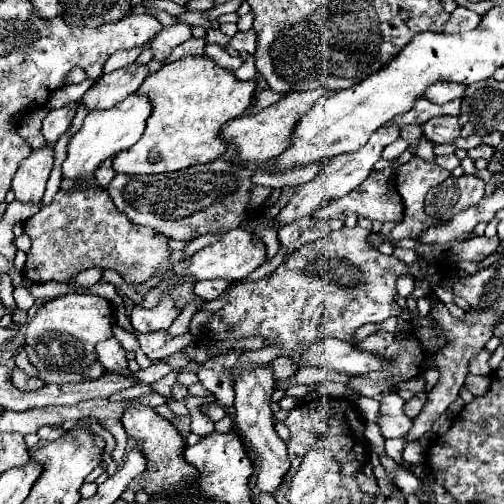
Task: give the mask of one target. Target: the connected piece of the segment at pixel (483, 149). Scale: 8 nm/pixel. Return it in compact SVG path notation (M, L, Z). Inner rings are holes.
M480 144L478 148L472 148L472 150L468 150L468 156L470 156L472 160L476 160L476 158L490 160L490 158L492 158L492 154L494 154L494 148L492 148L492 146L488 146L488 144Z

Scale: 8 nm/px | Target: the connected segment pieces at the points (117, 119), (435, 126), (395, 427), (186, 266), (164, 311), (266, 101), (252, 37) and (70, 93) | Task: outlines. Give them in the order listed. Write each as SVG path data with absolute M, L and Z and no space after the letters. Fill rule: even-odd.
M130 94L114 108L92 110L86 116L84 126L68 142L68 156L62 164L62 176L74 180L80 186L90 182L94 178L94 172L100 168L104 160L112 158L118 150L130 148L132 144L136 144L136 140L140 140L148 116L150 116L150 102L138 94Z
M436 116L428 120L422 128L426 138L438 144L450 144L460 136L460 124L456 116Z
M390 392L382 398L382 406L380 406L380 430L384 438L404 438L408 434L408 430L412 428L412 418L406 416L404 412L404 400Z
M236 228L236 230L230 230L228 234L224 234L224 238L220 242L198 250L190 260L178 262L178 276L192 276L196 282L216 280L216 278L222 278L226 282L236 282L236 280L248 276L252 270L256 270L264 262L264 258L266 258L266 248L256 246L256 242L252 242L250 232Z
M164 298L154 310L134 306L130 322L136 332L154 332L154 330L168 330L176 316L178 310L174 308L174 302L170 298Z
M264 88L264 90L258 90L258 92L256 92L256 98L254 98L254 102L252 102L252 106L248 108L248 112L246 112L246 114L254 116L254 114L262 112L264 108L268 108L268 106L276 104L276 102L278 102L280 98L282 98L282 94L276 94L276 92L272 92L270 88Z
M250 30L250 32L236 32L236 36L230 40L230 48L236 50L236 52L246 50L246 52L254 54L254 50L256 50L256 34L254 34L254 30Z
M88 78L80 84L65 85L50 95L44 107L56 109L78 102L93 84L94 80Z

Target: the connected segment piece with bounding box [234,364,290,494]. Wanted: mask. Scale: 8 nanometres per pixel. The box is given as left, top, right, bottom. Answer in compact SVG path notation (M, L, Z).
M258 364L254 368L242 370L236 376L236 428L238 434L246 440L246 444L252 448L252 452L256 454L258 462L260 462L260 470L258 470L258 482L256 488L262 492L272 494L276 490L276 486L280 486L284 474L290 468L290 460L286 454L286 444L280 440L280 436L274 430L274 422L272 422L272 410L270 410L270 396L272 396L272 386L274 386L276 378L274 378L274 370L270 364Z

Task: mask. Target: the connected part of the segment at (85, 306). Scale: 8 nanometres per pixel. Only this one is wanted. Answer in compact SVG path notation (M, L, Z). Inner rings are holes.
M72 292L46 300L26 326L26 350L30 362L38 370L50 368L58 372L82 372L84 366L90 366L96 360L96 342L112 336L110 312L110 302L96 294Z

